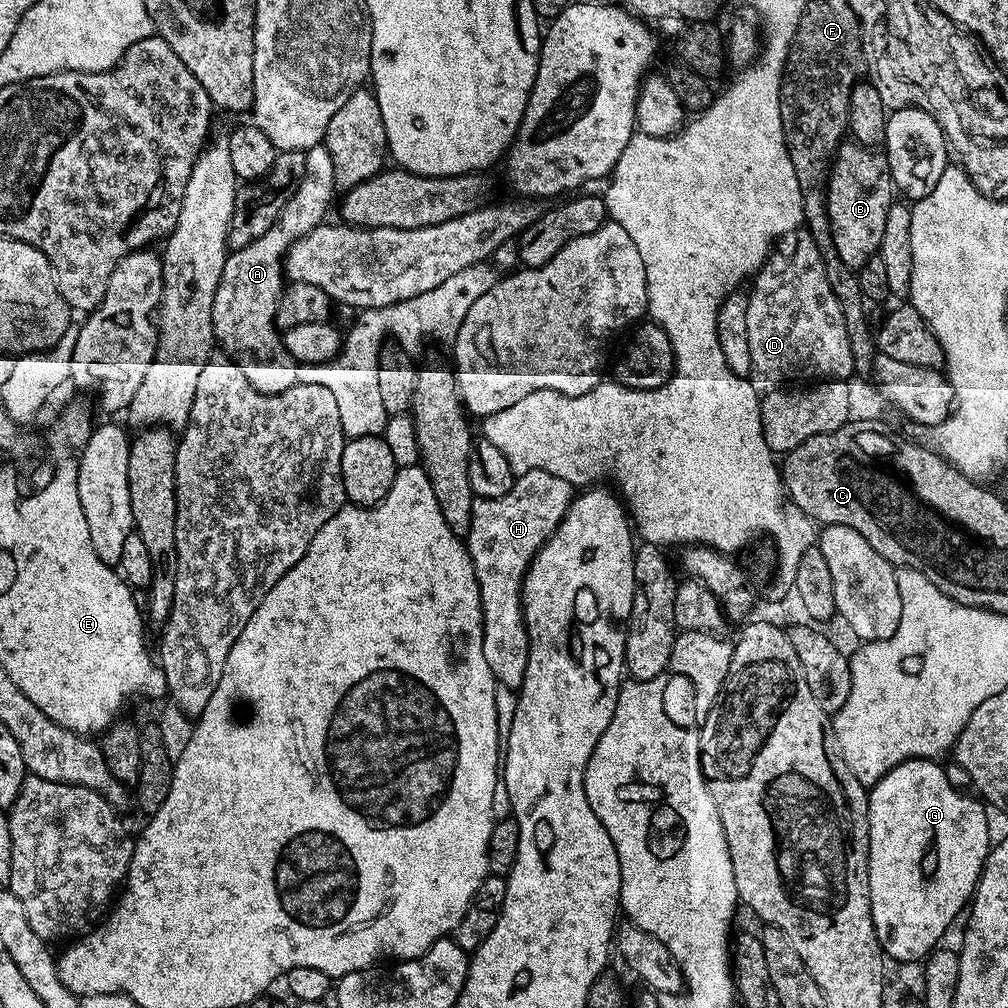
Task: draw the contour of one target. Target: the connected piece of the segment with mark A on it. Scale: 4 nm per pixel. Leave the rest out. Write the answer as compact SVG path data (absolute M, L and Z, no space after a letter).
M323 142L304 152L306 174L298 190L282 208L282 214L250 246L242 246L229 251L218 290L214 294L212 307L212 334L217 345L224 347L223 355L233 360L246 374L246 382L254 386L261 395L278 394L290 390L290 386L300 383L298 370L300 365L286 350L281 329L276 326L276 311L280 294L286 287L284 275L284 255L295 240L310 234L319 224L325 223L328 207L332 204L332 195L338 192L334 178L334 158L326 150Z

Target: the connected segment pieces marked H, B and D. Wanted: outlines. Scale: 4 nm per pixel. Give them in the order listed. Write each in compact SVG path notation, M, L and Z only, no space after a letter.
M537 468L519 473L513 479L511 490L502 494L502 498L473 499L470 534L466 537L466 547L480 587L482 654L486 658L486 666L490 666L494 674L497 685L518 690L522 686L522 678L526 678L528 631L524 625L524 607L520 605L520 591L532 559L536 557L541 546L552 537L554 530L562 522L566 510L572 505L573 499L573 485Z
M855 142L841 143L828 178L828 213L838 258L842 258L848 268L858 270L879 253L886 210L890 210L893 202L894 185L887 155Z
M797 230L779 241L778 247L768 258L768 263L756 273L752 292L748 296L746 306L746 334L750 337L750 377L754 390L761 394L774 392L791 385L793 382L823 382L825 380L848 380L854 372L854 354L850 350L850 338L846 330L846 318L842 318L842 306L838 306L838 298L834 298L834 290L830 290L830 278L826 278L826 266L814 238L806 230Z

